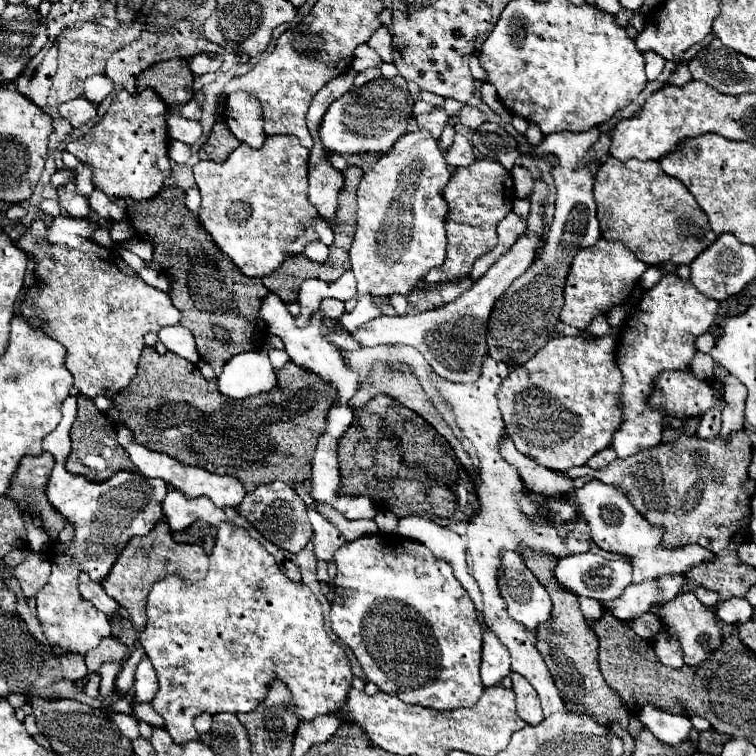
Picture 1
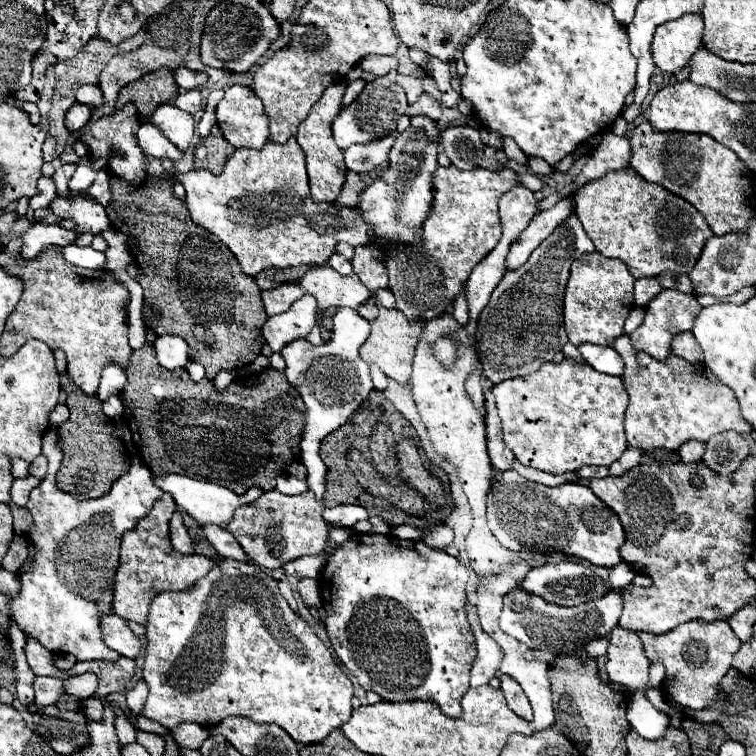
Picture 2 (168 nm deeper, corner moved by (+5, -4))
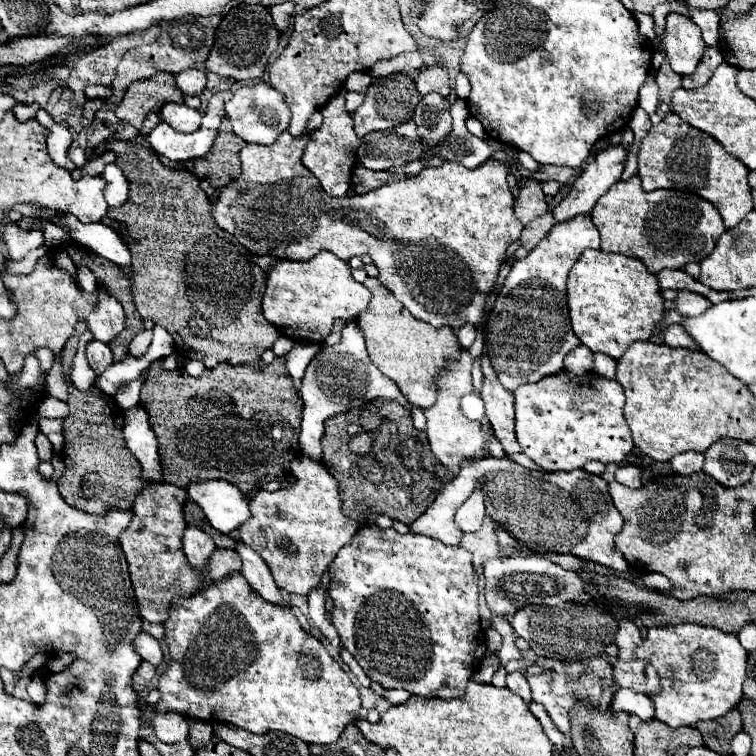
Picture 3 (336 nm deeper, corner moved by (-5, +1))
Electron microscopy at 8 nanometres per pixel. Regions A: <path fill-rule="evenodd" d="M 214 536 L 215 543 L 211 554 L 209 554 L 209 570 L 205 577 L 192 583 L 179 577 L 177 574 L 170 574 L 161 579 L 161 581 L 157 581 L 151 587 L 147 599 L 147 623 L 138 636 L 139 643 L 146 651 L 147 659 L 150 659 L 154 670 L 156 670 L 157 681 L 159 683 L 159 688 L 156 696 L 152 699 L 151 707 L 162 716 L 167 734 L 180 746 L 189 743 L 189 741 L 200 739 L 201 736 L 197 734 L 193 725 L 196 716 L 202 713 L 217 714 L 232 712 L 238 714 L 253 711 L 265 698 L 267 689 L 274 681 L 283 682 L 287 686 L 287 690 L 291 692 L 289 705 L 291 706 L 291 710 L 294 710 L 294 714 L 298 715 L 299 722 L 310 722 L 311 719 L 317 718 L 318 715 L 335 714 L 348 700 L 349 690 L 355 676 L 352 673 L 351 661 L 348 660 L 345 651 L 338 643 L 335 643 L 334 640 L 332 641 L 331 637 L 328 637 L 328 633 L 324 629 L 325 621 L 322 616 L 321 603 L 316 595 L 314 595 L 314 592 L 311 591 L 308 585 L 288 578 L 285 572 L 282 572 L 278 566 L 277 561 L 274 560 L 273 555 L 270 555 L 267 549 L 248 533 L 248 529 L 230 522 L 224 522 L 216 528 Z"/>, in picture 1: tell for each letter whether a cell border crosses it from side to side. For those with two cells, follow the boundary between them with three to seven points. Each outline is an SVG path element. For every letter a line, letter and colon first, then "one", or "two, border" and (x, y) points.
A: one

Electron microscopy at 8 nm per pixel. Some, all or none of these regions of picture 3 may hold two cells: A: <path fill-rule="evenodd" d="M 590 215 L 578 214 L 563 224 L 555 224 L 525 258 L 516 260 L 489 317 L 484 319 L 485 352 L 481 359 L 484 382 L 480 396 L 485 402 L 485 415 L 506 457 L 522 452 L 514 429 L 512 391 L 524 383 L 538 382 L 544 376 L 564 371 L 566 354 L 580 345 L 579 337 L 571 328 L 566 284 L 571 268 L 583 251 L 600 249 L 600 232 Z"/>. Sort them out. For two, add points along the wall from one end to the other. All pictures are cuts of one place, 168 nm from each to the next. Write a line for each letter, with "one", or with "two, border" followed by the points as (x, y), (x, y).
A: two, border (485, 352), (498, 380), (511, 391)

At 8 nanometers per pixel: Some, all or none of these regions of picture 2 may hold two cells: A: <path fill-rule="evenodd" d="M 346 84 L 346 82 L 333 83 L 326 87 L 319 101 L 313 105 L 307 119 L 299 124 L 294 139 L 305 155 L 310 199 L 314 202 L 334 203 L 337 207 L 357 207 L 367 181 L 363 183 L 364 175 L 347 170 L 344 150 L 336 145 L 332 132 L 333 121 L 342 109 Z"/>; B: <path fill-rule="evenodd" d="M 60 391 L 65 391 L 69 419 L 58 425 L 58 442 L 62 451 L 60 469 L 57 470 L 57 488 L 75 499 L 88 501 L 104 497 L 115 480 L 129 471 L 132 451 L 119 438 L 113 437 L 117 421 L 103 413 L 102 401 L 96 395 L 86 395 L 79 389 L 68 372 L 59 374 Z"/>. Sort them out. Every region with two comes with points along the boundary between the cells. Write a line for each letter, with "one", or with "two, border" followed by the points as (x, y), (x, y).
A: two, border (348, 171), (341, 187), (334, 202)
B: one

